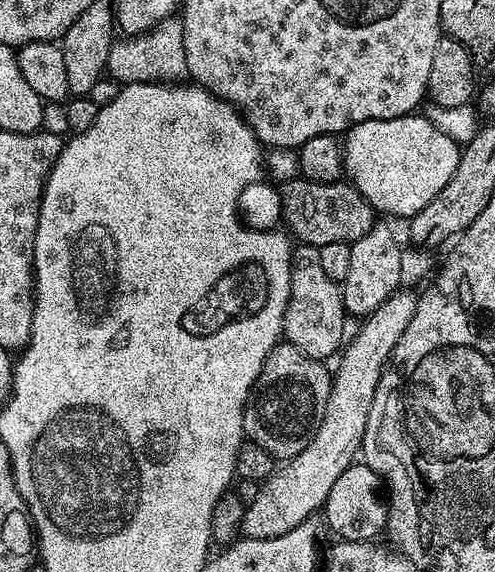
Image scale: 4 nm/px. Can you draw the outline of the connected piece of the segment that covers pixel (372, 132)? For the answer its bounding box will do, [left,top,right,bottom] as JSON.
[342,112,461,220]

